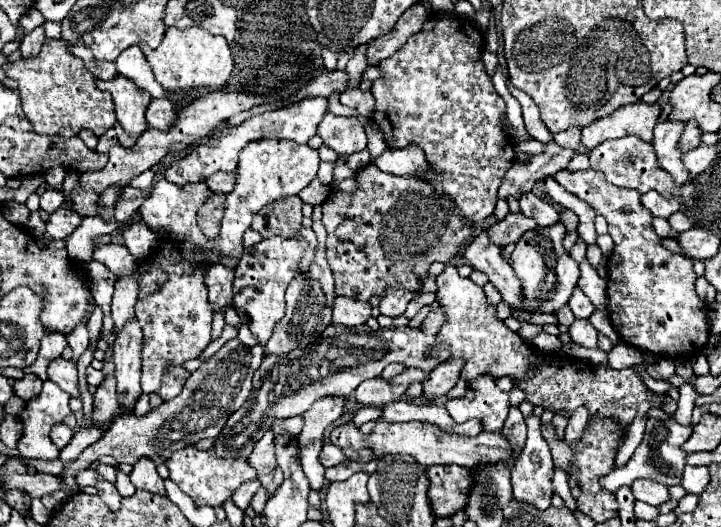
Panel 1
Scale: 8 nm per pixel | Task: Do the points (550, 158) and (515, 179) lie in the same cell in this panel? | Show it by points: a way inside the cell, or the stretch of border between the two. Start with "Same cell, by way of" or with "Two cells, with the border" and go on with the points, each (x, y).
Same cell, by way of (532, 169)

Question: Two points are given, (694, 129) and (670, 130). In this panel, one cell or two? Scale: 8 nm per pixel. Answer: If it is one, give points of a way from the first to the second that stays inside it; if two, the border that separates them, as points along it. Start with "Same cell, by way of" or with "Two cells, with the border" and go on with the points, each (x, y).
Two cells, with the border (683, 153), (679, 149), (679, 141), (682, 137), (682, 134), (685, 132), (686, 123)

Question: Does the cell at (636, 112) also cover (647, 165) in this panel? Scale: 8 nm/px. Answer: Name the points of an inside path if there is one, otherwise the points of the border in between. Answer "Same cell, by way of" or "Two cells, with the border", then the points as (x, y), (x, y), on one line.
Two cells, with the border (591, 151), (606, 140), (620, 139), (631, 135), (641, 138), (644, 142), (651, 143)

